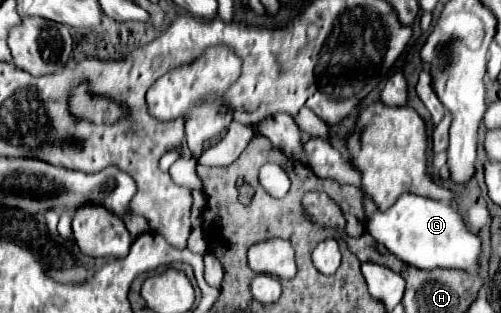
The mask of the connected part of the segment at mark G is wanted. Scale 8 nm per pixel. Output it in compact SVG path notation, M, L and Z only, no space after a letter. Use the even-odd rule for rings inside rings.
M412 193L400 195L398 201L386 211L376 209L368 219L366 231L398 259L418 269L470 269L478 265L480 259L480 239L468 231L456 209L448 203Z

